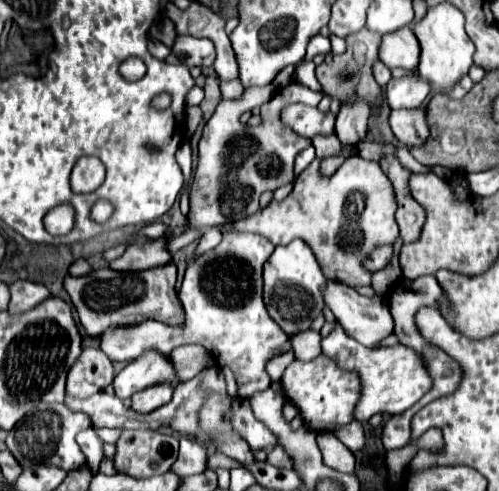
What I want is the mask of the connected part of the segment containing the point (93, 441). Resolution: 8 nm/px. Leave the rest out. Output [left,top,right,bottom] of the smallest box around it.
[76,427,104,475]

